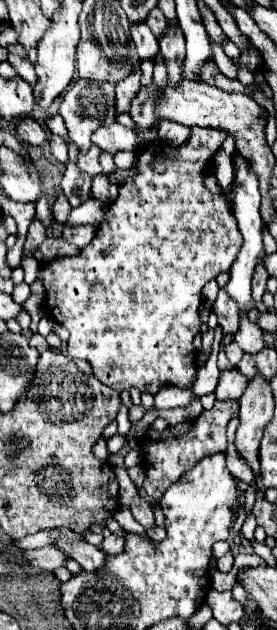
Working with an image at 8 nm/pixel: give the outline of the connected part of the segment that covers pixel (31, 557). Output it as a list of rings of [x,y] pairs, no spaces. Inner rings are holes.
[[[45,546],[45,548],[37,548],[37,550],[29,550],[29,552],[25,552],[25,558],[33,566],[37,566],[39,570],[49,570],[49,572],[65,566],[65,562],[71,560],[57,546]]]

